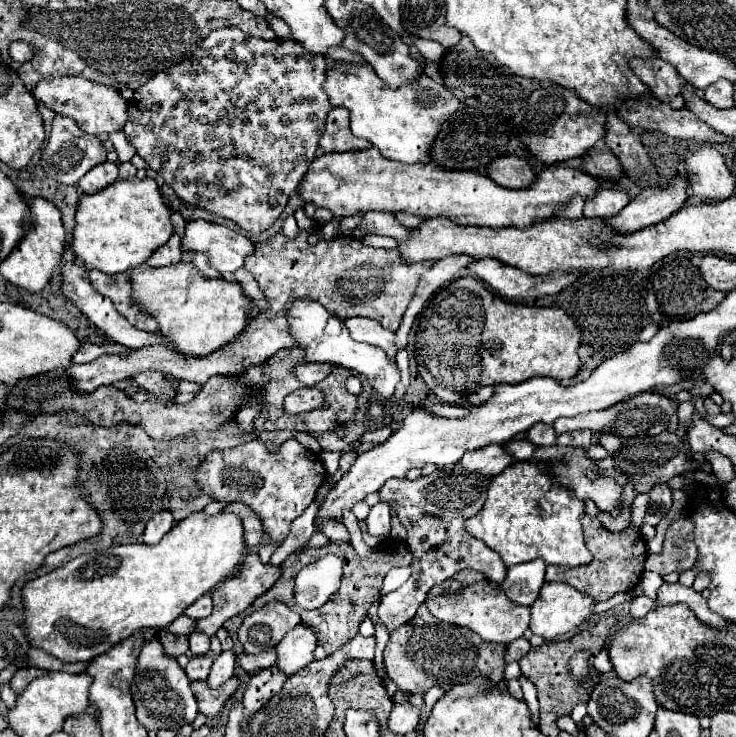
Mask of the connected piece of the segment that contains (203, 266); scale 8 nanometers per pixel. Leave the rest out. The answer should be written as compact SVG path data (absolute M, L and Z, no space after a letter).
M196 254L192 261L197 268L208 278L218 278L220 274L210 266L208 258L204 254Z

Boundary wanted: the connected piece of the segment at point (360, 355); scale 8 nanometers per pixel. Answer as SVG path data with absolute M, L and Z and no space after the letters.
M310 298L292 302L286 318L288 318L288 332L296 340L296 346L304 350L306 362L330 362L330 364L338 364L344 368L352 368L358 374L364 374L368 378L368 382L372 384L372 388L386 402L392 404L392 394L394 394L396 384L400 382L400 372L398 372L396 362L388 360L388 356L382 348L352 340L346 326L342 324L342 320L336 318L334 314L330 314L322 304L318 304L316 300L310 300Z

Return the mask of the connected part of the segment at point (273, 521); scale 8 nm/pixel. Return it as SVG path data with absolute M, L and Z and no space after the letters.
M250 440L228 450L214 450L206 454L196 468L200 492L222 504L244 502L250 506L262 520L262 526L272 542L282 542L288 536L292 520L314 502L316 490L324 480L326 468L318 454L296 440L286 440L276 454L268 452L268 448L258 440Z

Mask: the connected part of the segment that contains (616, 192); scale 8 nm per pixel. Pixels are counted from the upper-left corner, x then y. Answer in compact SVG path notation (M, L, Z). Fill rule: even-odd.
M608 188L600 190L596 198L586 200L584 216L586 218L612 218L616 216L626 204L630 202L630 196L622 188Z

